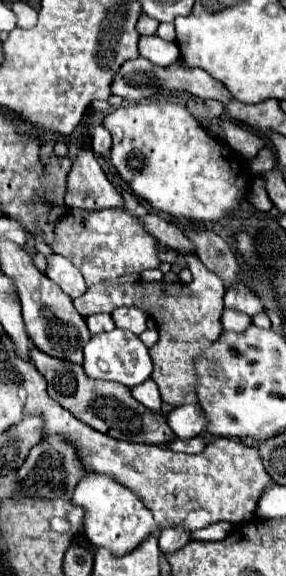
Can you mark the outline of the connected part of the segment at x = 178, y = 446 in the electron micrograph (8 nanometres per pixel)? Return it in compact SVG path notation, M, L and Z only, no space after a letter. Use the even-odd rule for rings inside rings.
M197 435L193 439L185 439L185 441L173 439L173 443L169 443L167 447L171 451L181 451L181 453L201 453L205 449L205 445L207 445L207 439L203 435Z

